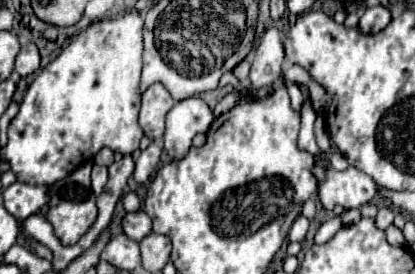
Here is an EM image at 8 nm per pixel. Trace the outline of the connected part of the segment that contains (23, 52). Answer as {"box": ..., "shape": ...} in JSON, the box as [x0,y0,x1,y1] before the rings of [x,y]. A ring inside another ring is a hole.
{"box":[16,43,40,77],"shape":[[[28,43],[20,49],[18,57],[16,57],[16,71],[26,77],[30,73],[34,73],[40,65],[40,53],[38,53],[38,47],[34,43]]]}

